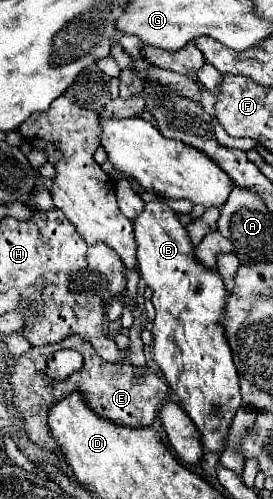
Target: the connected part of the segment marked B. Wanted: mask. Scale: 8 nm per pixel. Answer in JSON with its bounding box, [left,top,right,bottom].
[132,200,242,452]

